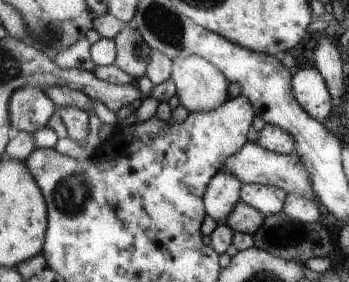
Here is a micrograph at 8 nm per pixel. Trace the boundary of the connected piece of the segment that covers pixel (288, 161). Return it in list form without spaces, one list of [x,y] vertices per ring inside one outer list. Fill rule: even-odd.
[[[247,142],[238,153],[228,157],[220,167],[223,171],[230,171],[238,177],[242,184],[258,183],[261,185],[273,186],[285,191],[288,195],[298,195],[314,201],[320,205],[315,190],[312,188],[311,172],[307,164],[296,154],[280,154],[276,151],[269,151],[258,143],[252,144]]]

